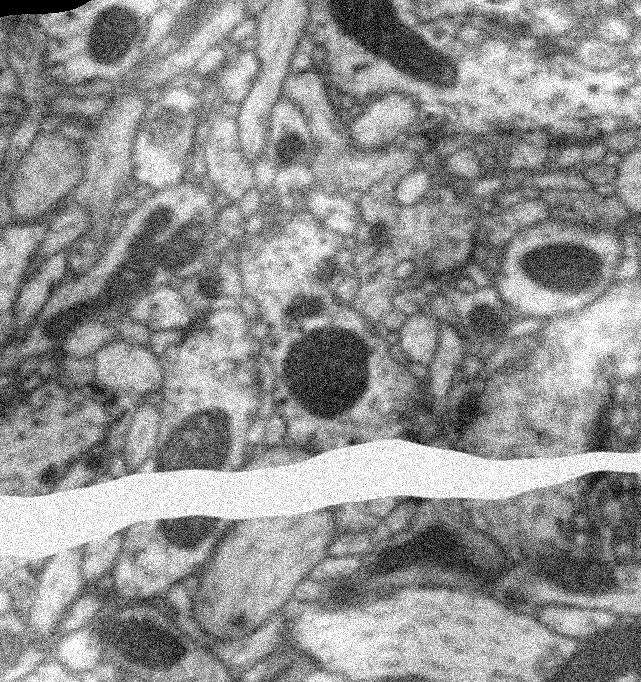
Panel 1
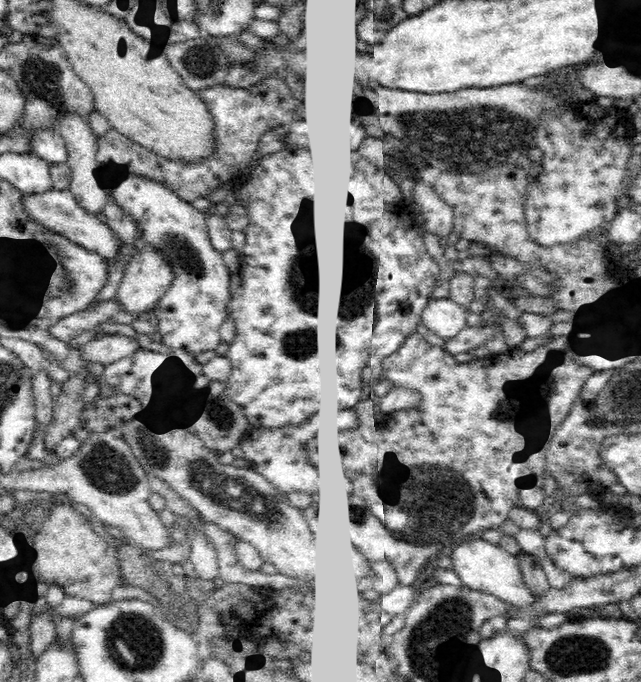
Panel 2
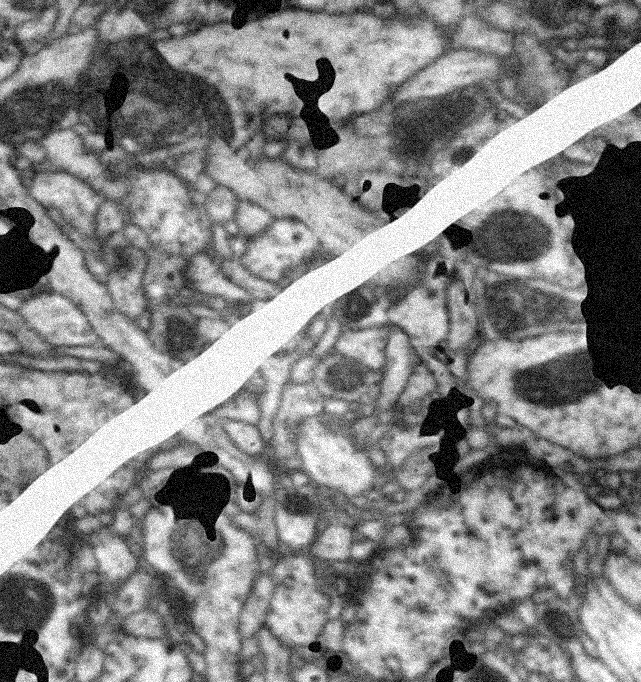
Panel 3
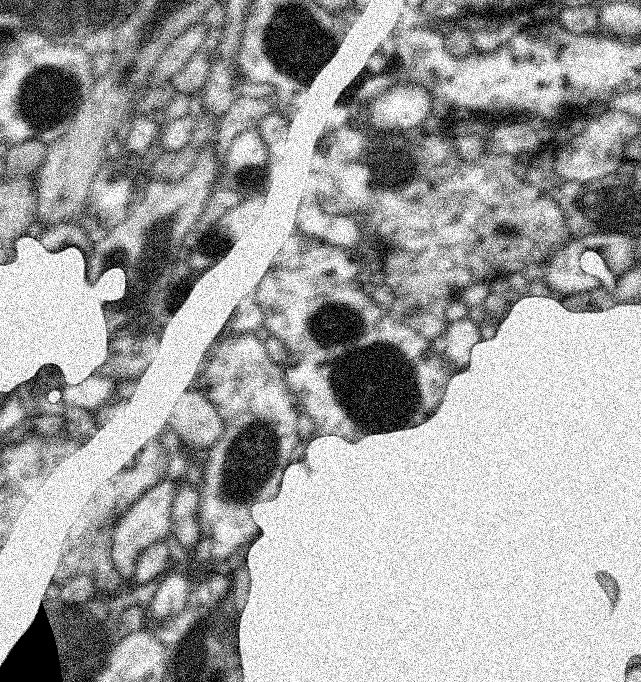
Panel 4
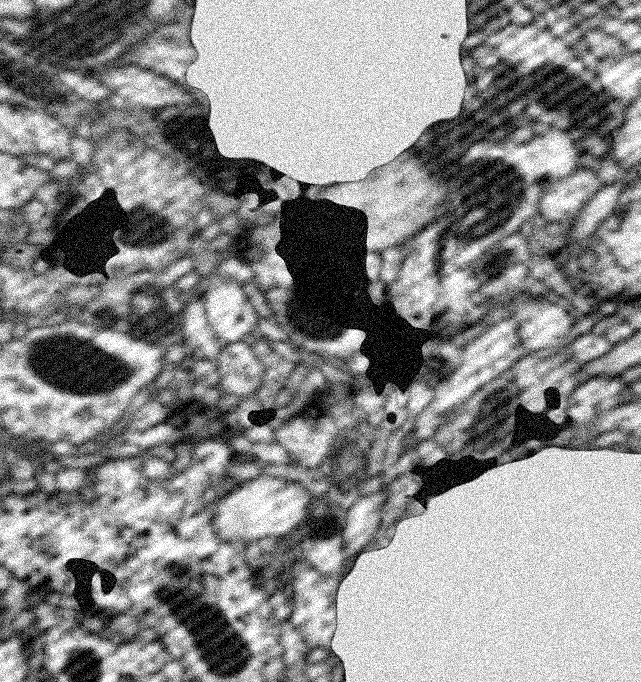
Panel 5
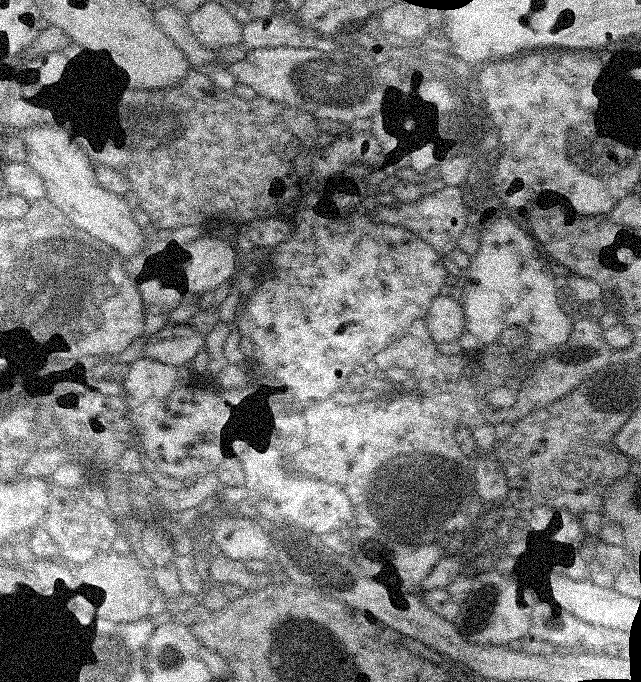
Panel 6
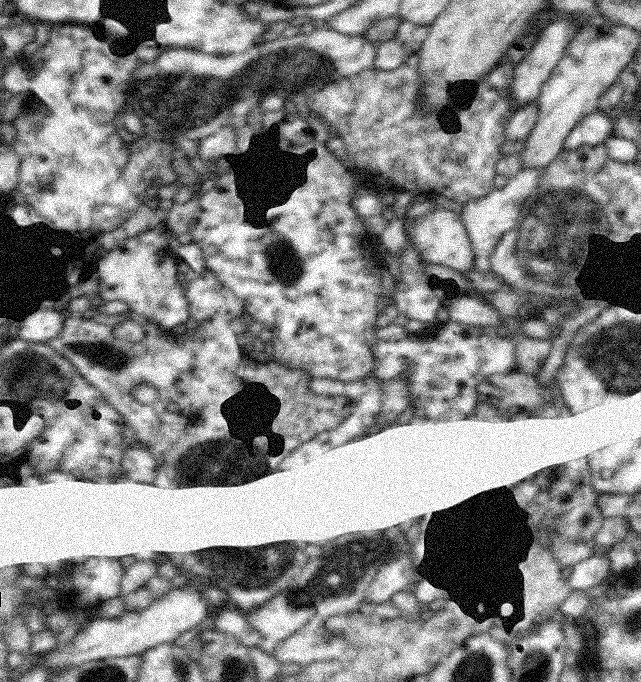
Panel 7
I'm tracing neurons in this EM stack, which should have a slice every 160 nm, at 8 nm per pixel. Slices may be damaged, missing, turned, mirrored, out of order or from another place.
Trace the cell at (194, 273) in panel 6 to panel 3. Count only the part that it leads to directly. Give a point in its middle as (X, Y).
(60, 324)

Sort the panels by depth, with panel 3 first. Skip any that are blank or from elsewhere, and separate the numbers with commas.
3, 5, 1, 4, 2, 7, 6

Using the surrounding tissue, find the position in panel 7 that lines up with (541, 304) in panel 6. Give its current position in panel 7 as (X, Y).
(104, 300)

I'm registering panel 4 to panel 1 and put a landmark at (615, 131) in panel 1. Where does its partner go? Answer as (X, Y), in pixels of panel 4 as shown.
(612, 103)

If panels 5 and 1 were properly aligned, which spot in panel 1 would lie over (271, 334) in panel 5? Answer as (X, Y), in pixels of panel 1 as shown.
(366, 333)

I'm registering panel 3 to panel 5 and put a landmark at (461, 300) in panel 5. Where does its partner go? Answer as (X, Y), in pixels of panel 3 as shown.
(158, 289)

